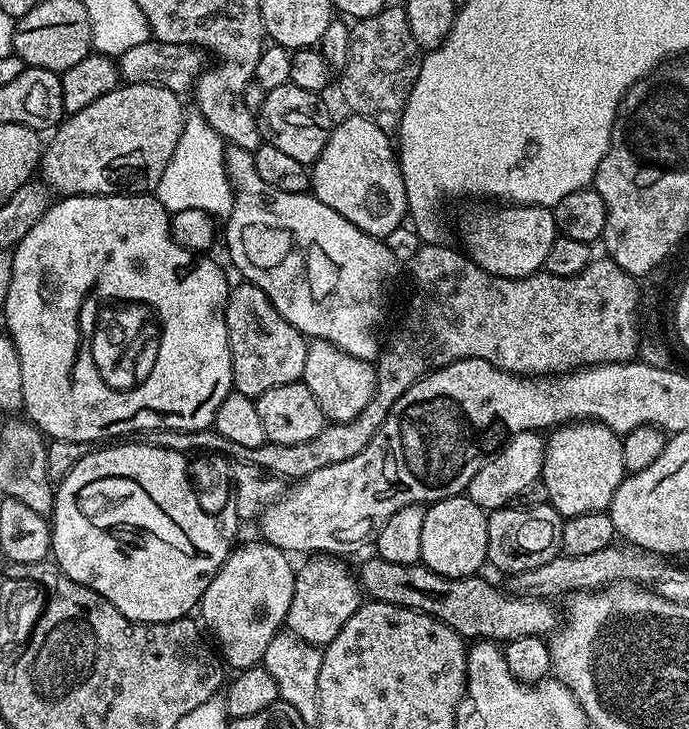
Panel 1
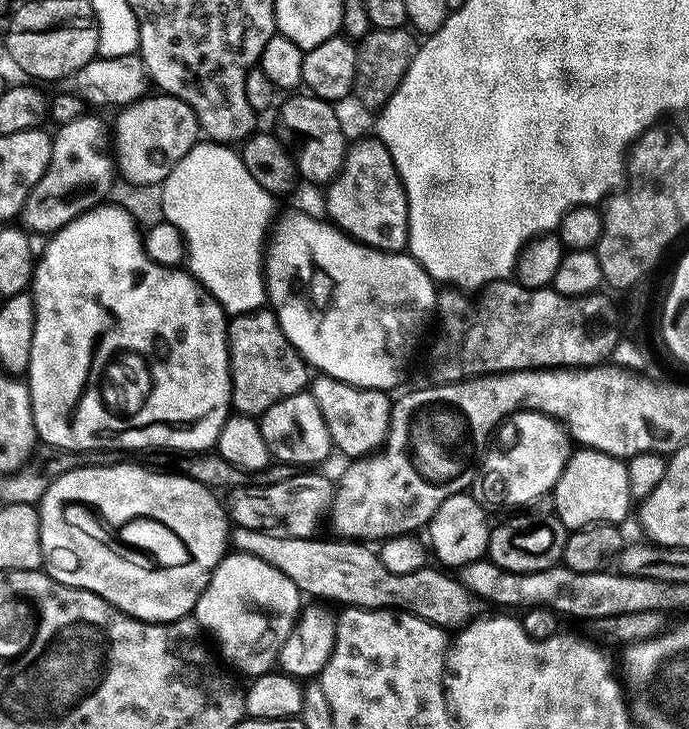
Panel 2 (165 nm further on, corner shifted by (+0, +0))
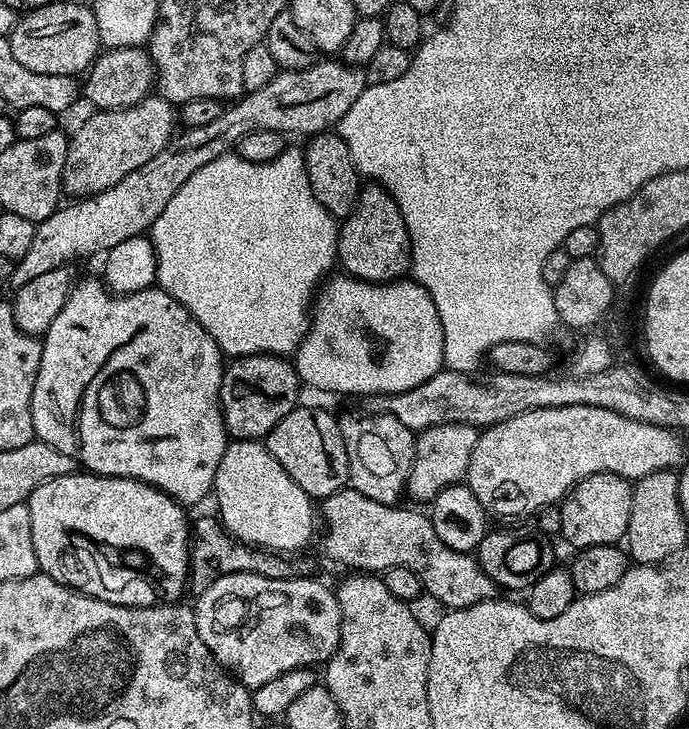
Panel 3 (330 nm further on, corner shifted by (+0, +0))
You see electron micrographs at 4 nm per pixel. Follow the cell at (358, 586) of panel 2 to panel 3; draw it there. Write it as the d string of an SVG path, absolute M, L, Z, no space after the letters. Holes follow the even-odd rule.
M215 515L195 517L190 528L190 588L193 593L199 594L206 590L218 578L226 574L249 572L266 578L291 580L301 574L308 574L312 564L308 560L300 560L295 564L295 559L284 554L265 552L262 548L251 548L235 540L229 532L224 531L224 525Z

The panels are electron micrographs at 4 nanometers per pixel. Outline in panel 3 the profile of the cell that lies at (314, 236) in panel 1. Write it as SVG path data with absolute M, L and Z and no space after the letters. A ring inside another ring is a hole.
M333 275L315 293L308 332L294 353L296 372L307 387L379 398L422 386L442 371L444 327L421 284L412 278L371 284L355 276L339 275Z

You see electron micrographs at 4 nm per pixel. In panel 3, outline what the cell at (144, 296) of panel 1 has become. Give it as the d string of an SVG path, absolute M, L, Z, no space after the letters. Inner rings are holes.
M103 279L84 280L81 284L79 281L68 296L66 306L58 310L58 318L50 322L47 332L42 337L42 343L44 345L42 362L32 395L35 439L54 446L54 450L62 450L62 454L70 454L70 458L74 458L77 465L89 473L97 476L129 476L132 480L143 480L145 484L161 488L167 496L174 497L185 506L198 503L207 492L209 495L213 491L218 462L222 462L224 447L230 442L228 432L224 428L224 415L220 409L220 387L224 377L226 357L220 351L218 342L210 338L208 331L193 318L190 310L186 310L186 306L182 306L182 302L178 302L159 286L122 296L109 291Z

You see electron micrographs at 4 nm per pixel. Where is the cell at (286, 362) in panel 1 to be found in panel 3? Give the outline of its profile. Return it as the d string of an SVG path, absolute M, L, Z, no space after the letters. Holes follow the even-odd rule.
M237 356L225 367L222 386L220 387L220 409L224 415L224 428L232 440L263 441L290 414L290 410L297 407L302 389L302 381L296 372L296 365L291 359L283 356Z

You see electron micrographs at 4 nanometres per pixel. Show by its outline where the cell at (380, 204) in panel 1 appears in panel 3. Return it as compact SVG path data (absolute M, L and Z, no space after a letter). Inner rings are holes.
M368 182L361 187L355 210L339 225L336 245L339 263L344 263L343 271L349 276L355 276L357 280L387 284L389 280L407 277L412 267L412 239L408 227L396 199L379 182Z

